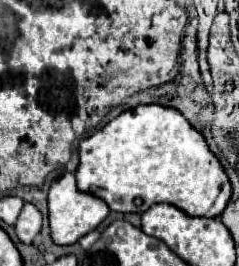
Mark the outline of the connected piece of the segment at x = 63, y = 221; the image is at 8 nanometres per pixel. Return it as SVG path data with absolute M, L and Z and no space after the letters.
M65 172L59 180L51 184L49 190L49 222L51 222L51 238L55 244L73 244L87 232L95 230L107 216L111 208L103 202L97 200L93 194L81 192L75 182L73 172Z

